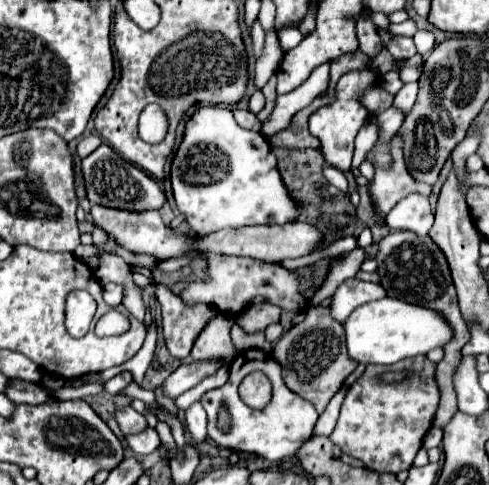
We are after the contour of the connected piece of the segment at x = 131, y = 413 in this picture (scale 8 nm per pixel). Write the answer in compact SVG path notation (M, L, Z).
M131 406L117 410L117 422L123 434L139 434L147 428L147 420L143 414L135 412Z

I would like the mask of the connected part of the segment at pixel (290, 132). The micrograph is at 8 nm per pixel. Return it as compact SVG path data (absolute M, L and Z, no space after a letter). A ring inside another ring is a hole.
M323 96L317 98L317 100L315 100L311 106L307 106L305 110L301 110L301 112L293 118L293 122L291 122L283 132L275 134L269 142L271 142L273 146L285 148L285 150L317 148L319 142L309 134L309 130L307 130L307 118L309 118L315 110L319 110L319 106L323 108Z

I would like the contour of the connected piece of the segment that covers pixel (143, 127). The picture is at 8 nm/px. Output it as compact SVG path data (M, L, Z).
M147 106L139 118L139 136L145 142L157 144L167 134L167 118L159 106Z

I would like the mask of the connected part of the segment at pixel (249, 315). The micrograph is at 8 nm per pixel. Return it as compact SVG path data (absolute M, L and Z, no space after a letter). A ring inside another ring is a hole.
M267 302L253 304L241 314L237 322L245 332L259 332L259 330L265 330L269 324L279 322L279 314L281 314L281 308L275 304L267 304Z

